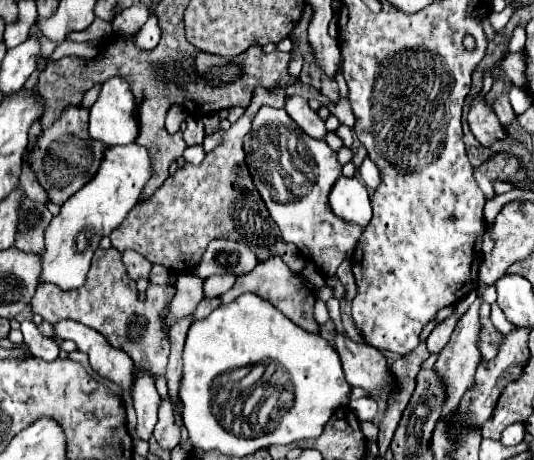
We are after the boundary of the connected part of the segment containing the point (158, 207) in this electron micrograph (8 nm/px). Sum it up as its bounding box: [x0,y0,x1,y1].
[109,87,303,275]

